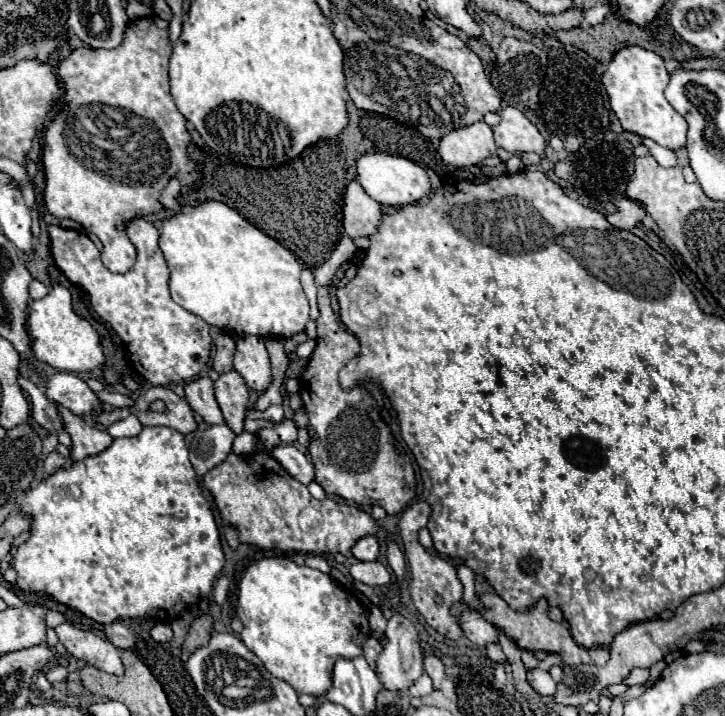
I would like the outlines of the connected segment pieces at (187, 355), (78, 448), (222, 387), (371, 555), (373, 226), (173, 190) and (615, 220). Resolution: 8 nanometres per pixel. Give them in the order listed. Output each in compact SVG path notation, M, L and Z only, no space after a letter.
M134 219L128 227L128 237L138 249L136 265L124 273L110 273L102 261L100 251L94 243L88 243L88 237L74 229L62 229L58 225L48 227L50 249L54 263L66 275L66 279L90 293L92 309L118 333L130 351L132 365L144 373L146 381L152 385L170 385L196 377L204 371L210 349L210 325L176 305L168 291L170 269L158 247L160 233L158 229L144 221Z
M58 405L58 411L60 411L60 417L64 419L66 431L70 429L70 437L72 437L70 461L82 461L84 457L98 455L110 447L112 437L104 429L96 429L96 427L86 425L86 421L82 417L74 415L66 407Z
M236 371L222 373L214 383L214 395L228 427L232 427L232 431L240 435L248 407L248 387L244 379Z
M362 537L354 549L352 549L354 557L358 561L376 561L380 555L380 543L376 537Z
M352 181L344 193L344 233L352 239L370 237L378 231L382 205L376 203L358 181Z
M174 177L168 183L168 185L162 191L162 205L166 207L166 209L172 209L172 211L180 211L182 209L182 205L178 203L178 179Z
M622 197L622 199L616 201L616 211L610 213L610 215L606 215L606 219L608 219L614 227L618 227L618 229L630 231L636 223L642 221L644 215L646 215L646 211L640 207L638 201L632 201L632 199Z

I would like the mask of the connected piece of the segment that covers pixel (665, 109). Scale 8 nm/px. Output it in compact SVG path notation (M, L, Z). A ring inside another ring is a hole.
M632 45L632 47L620 49L614 55L612 63L608 65L608 71L602 77L602 83L610 95L610 105L626 131L648 137L662 147L680 149L682 145L686 145L688 123L664 99L664 89L668 85L668 79L670 79L670 75L664 67L662 57L658 57L656 53L652 53L648 49Z

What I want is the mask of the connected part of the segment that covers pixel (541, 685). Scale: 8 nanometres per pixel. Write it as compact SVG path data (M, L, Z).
M534 669L532 673L528 673L528 679L530 679L530 685L542 693L542 695L554 695L556 693L556 683L554 679L550 677L548 671L542 671L542 669Z

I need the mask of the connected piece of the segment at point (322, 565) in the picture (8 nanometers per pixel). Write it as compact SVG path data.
M308 553L308 555L304 555L304 561L306 561L306 565L312 567L312 569L320 569L320 571L324 571L324 573L330 573L330 565L328 565L328 561L326 561L322 555L312 555L312 553Z

